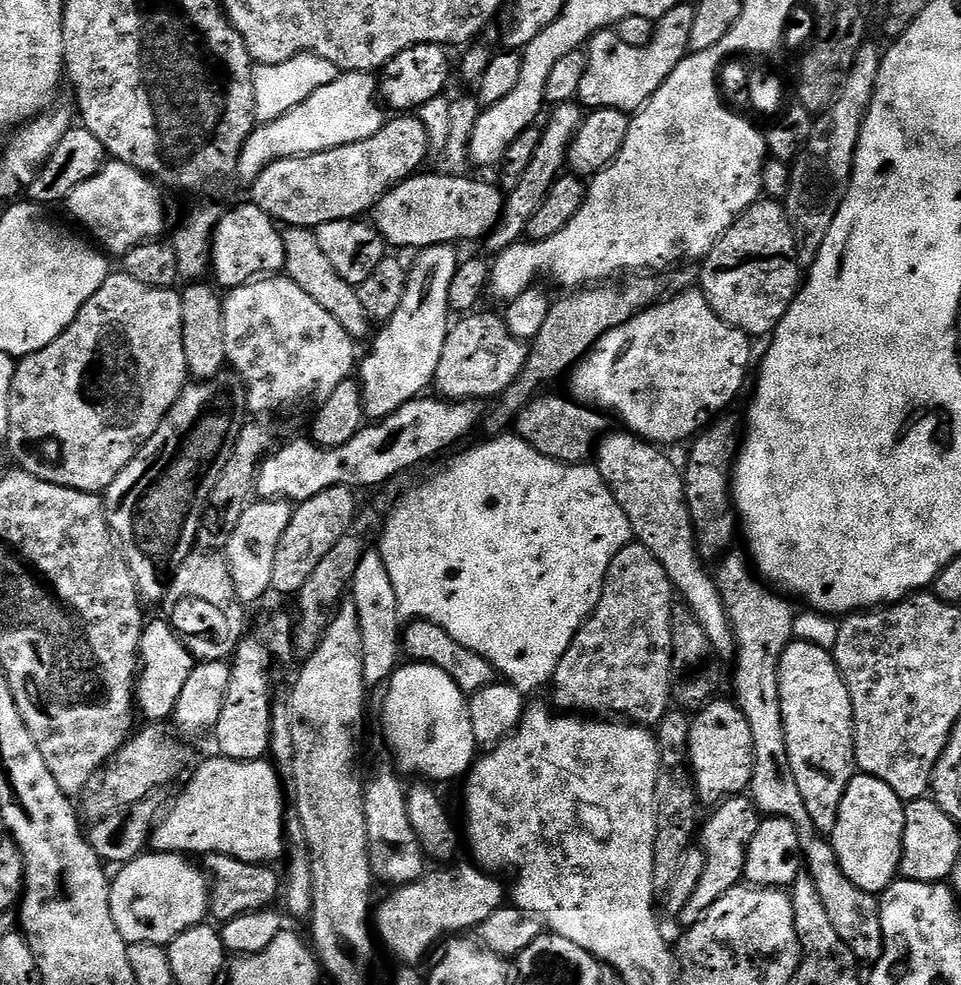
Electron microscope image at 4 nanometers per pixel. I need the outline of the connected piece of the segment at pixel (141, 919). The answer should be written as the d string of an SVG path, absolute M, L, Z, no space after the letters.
M149 851L111 877L110 914L114 914L114 926L128 945L154 942L167 946L178 934L205 923L210 912L210 880L188 860L175 852Z

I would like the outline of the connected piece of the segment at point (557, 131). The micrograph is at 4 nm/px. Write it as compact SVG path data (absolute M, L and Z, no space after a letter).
M576 102L559 104L552 112L547 126L544 126L541 131L537 153L534 154L529 169L526 170L522 182L518 182L518 186L514 186L514 190L507 193L500 220L486 237L486 245L488 244L492 254L502 253L525 239L530 218L534 218L538 206L546 202L546 194L550 194L550 186L554 186L557 177L563 173L567 165L568 147L583 123L584 112L581 105Z

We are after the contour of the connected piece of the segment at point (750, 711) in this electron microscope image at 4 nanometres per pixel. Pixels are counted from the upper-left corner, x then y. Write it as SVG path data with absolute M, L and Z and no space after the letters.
M736 550L729 551L715 568L714 575L722 594L722 606L726 606L728 621L732 624L732 633L736 639L734 702L742 710L742 714L746 714L750 731L754 733L756 761L750 785L750 799L765 817L781 816L794 822L802 842L806 870L814 878L818 894L822 894L822 903L826 905L830 922L834 922L834 930L838 930L838 938L842 938L842 942L884 940L879 899L854 886L854 882L846 878L846 874L840 869L831 839L827 835L820 836L811 814L808 813L809 801L798 790L798 782L794 782L794 770L790 770L780 705L780 656L794 639L792 627L796 624L796 616L792 613L791 606L783 600L785 597L757 575L747 555L739 556Z

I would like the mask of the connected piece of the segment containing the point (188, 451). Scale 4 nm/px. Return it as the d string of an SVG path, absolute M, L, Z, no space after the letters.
M225 370L213 380L189 383L156 433L141 446L135 458L106 489L108 523L112 525L119 543L126 549L132 576L145 601L160 600L164 592L166 596L166 585L197 547L208 499L214 486L218 486L218 478L222 478L222 470L226 470L230 462L232 451L236 449L240 432L249 416L248 390L235 372Z

